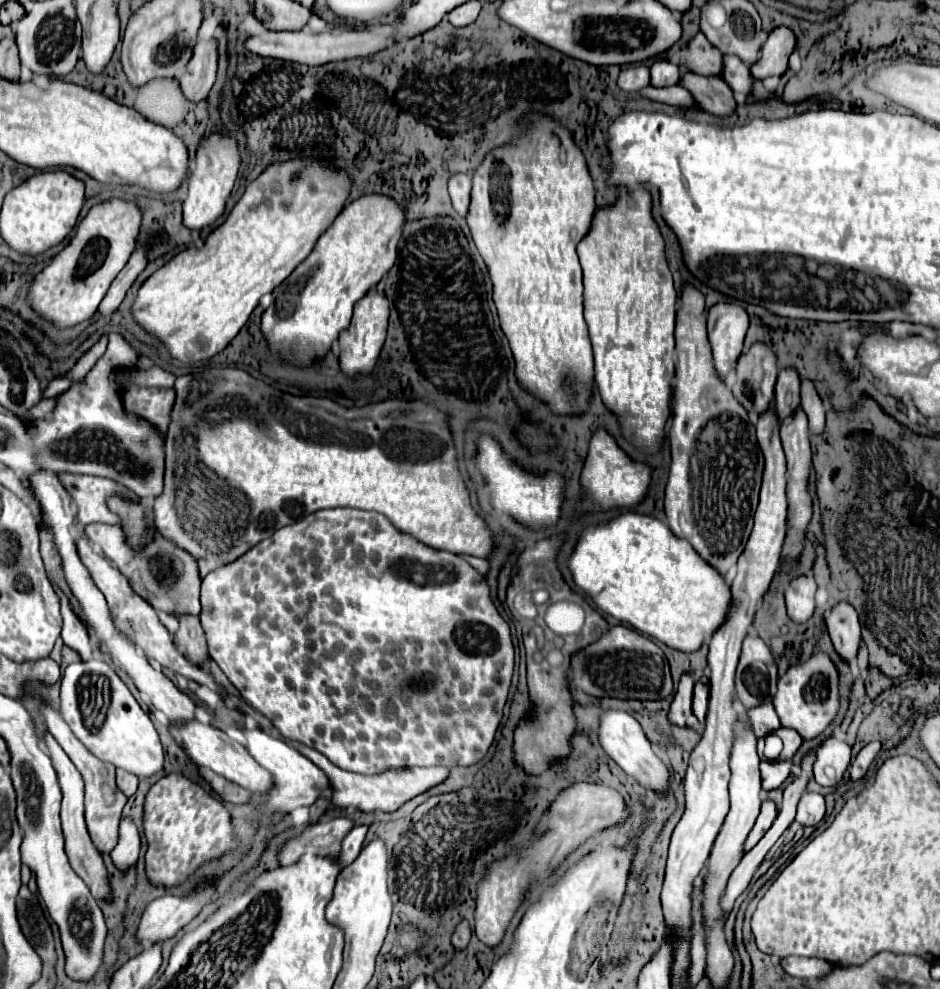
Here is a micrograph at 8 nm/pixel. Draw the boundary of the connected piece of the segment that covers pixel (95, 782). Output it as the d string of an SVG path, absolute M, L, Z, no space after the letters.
M50 706L42 708L42 714L46 718L48 730L50 734L56 738L56 742L62 746L62 750L70 756L70 760L74 762L74 766L78 768L78 772L84 778L86 784L86 826L92 838L92 844L96 846L96 850L100 854L110 854L118 842L118 824L120 824L120 814L122 808L126 804L126 796L118 790L116 782L114 782L114 766L98 762L98 758L94 758L86 746L82 746L82 742L78 742L78 738L74 738L74 734L70 734L70 728L66 726L66 722L62 722L62 716L52 710Z

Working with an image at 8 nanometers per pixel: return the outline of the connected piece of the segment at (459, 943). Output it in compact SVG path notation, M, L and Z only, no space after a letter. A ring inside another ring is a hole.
M460 922L452 936L452 944L456 950L466 950L468 942L470 942L470 926L468 926L468 922Z

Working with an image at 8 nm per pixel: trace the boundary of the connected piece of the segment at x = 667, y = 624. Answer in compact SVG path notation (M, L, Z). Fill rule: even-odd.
M626 512L612 518L608 524L588 528L568 564L574 582L592 596L598 608L674 650L698 650L706 636L712 636L726 622L726 616L732 610L732 592L722 574L704 562L702 556L690 546L690 542L674 536L664 522L652 516Z

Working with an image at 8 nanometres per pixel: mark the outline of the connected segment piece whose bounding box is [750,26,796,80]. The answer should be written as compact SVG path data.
M774 28L762 46L760 60L750 68L756 80L764 80L768 76L782 76L788 70L788 58L796 50L796 36L790 28Z

